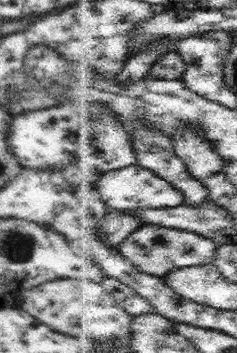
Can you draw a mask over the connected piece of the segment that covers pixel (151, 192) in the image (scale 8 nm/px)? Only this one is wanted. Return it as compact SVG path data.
M132 165L99 175L97 184L103 201L112 210L132 211L178 207L185 203L185 192L176 184L149 168Z

